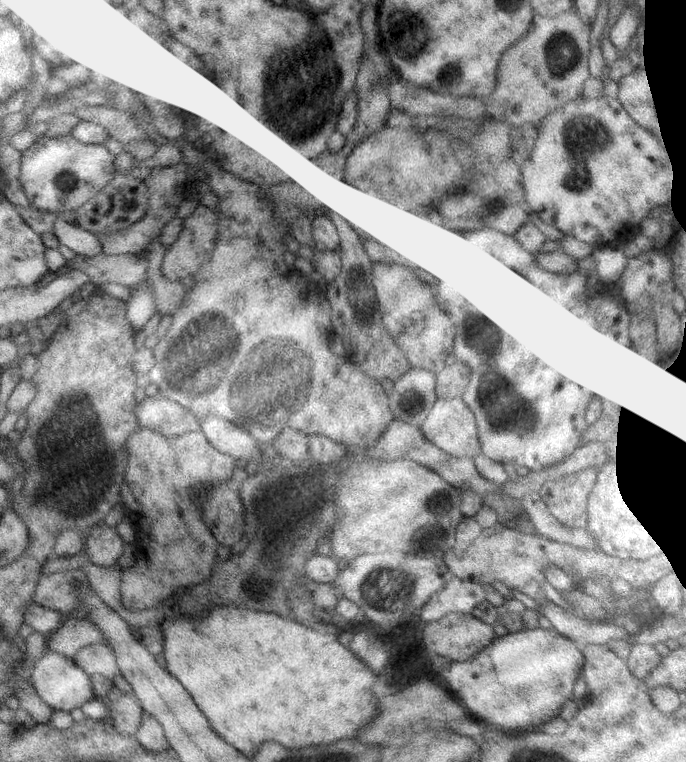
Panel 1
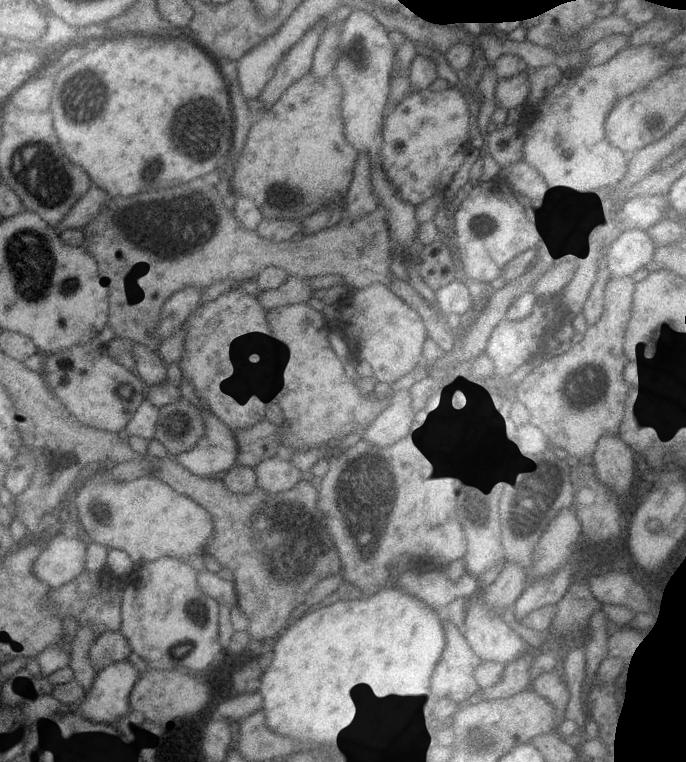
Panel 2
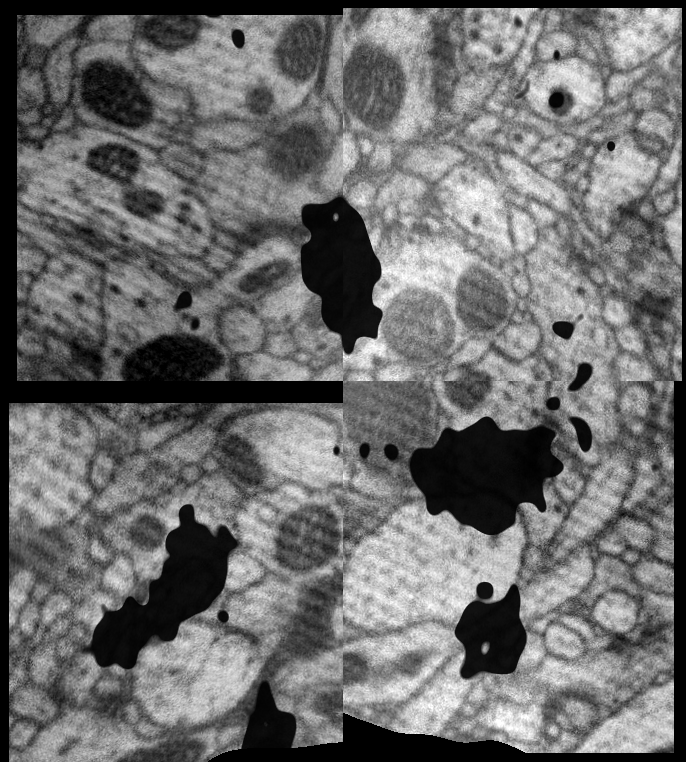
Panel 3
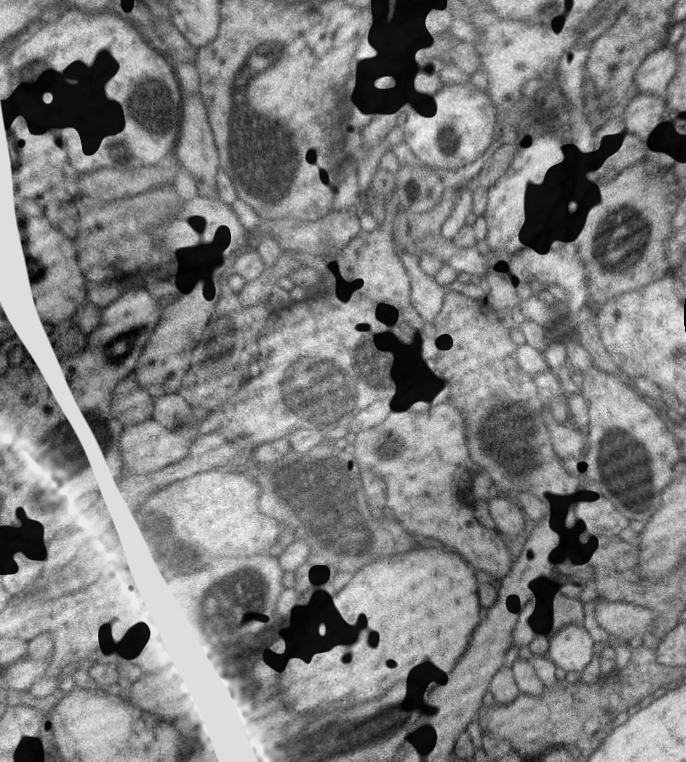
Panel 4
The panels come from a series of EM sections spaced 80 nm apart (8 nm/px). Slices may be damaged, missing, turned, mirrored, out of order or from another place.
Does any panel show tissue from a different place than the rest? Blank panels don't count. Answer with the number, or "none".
none

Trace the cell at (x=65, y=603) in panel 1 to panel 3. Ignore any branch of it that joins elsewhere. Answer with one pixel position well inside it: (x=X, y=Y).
(x=636, y=532)

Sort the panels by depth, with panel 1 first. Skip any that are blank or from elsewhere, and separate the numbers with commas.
1, 4, 3, 2

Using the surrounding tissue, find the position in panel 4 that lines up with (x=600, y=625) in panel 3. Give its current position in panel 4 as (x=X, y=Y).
(x=561, y=666)

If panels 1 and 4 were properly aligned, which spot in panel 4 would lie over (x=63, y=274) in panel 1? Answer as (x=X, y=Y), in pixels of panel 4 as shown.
(x=478, y=247)

